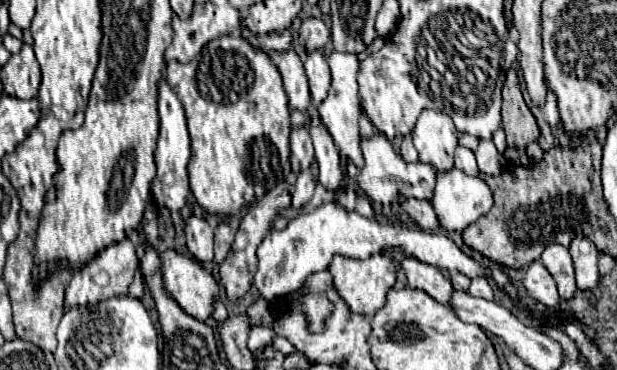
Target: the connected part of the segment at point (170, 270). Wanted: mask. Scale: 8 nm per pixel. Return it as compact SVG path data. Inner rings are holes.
M168 249L162 257L162 279L166 285L166 291L176 299L176 303L192 317L196 317L198 321L206 321L208 317L212 317L214 313L214 301L220 299L222 289L218 285L218 281L214 279L214 275L210 271L206 271L196 259L188 259L178 255L174 249Z

